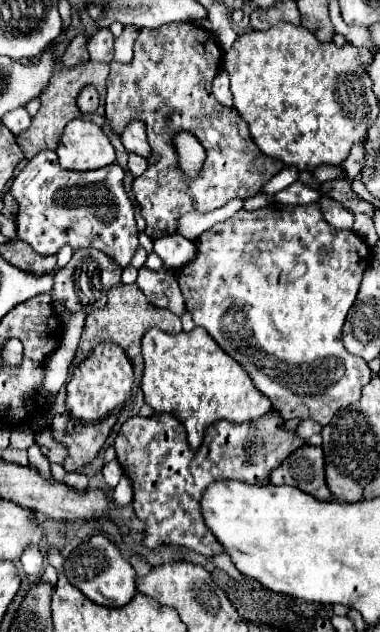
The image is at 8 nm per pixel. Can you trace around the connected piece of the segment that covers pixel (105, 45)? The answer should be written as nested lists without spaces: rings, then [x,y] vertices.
[[[99,29],[87,37],[87,51],[91,61],[111,63],[113,61],[113,33],[109,29]]]

